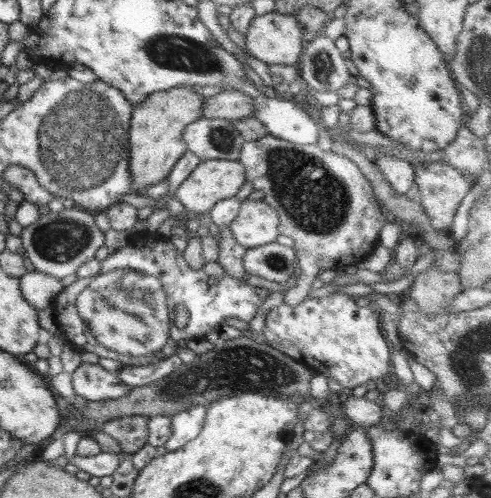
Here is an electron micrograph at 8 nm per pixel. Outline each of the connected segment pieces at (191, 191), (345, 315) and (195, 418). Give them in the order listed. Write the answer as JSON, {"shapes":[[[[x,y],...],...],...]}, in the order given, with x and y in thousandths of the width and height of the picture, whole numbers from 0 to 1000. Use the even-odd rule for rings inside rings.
{"shapes":[[[[409,321],[387,353],[360,373],[356,398],[387,430],[424,428],[448,402],[481,396],[501,361],[489,323]]],[[[680,588],[678,592],[644,592],[623,596],[607,614],[587,614],[582,608],[572,610],[566,616],[558,616],[544,629],[540,637],[540,657],[534,671],[542,677],[542,691],[554,699],[566,701],[570,707],[576,707],[582,715],[597,719],[603,727],[623,733],[642,749],[658,751],[662,757],[678,759],[684,767],[690,767],[692,773],[701,779],[721,781],[725,775],[745,773],[749,763],[768,763],[776,755],[786,755],[790,743],[794,743],[796,733],[796,709],[798,697],[790,691],[788,681],[782,681],[782,675],[776,667],[776,629],[758,614],[737,616],[729,614],[723,598],[715,596],[705,588]]],[[[401,815],[363,827],[363,831],[350,835],[352,863],[350,871],[346,871],[346,884],[334,894],[338,906],[363,906],[379,890],[387,890],[387,884],[395,884],[413,859],[420,831],[420,819]]]]}

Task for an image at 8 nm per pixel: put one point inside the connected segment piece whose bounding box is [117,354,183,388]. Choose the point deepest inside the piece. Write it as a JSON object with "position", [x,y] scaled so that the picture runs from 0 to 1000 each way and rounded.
{"position":[271,753]}

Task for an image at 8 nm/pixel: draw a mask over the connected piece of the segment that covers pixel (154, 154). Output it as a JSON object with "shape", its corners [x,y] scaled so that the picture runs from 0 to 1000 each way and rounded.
{"shape":[[[350,175],[297,193],[289,207],[267,221],[263,257],[263,343],[271,386],[293,390],[299,373],[332,363],[363,319],[381,303],[373,279],[377,253],[413,233],[418,193],[397,187],[393,175]]]}

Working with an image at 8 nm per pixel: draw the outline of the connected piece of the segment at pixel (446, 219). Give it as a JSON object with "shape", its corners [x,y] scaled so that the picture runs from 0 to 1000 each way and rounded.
{"shape":[[[855,327],[841,333],[845,367],[855,384],[851,406],[862,414],[878,452],[904,462],[921,450],[943,398],[963,376],[933,339],[912,327]]]}

